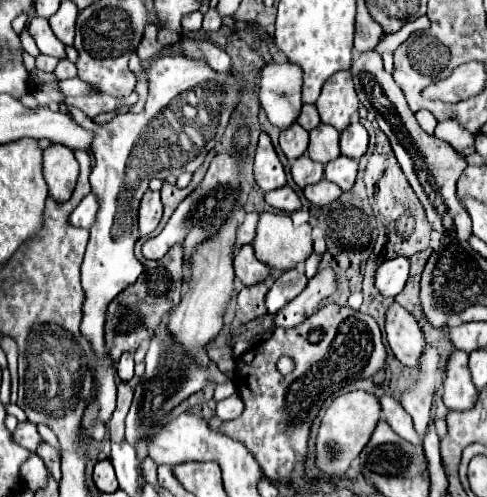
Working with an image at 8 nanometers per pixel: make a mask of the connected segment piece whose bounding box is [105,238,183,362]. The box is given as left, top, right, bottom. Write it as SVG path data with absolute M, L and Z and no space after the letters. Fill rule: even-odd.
M139 238L135 244L135 254L143 264L143 274L141 278L125 288L107 308L107 322L105 322L105 344L109 350L109 356L113 362L119 362L119 356L123 352L135 352L139 344L147 338L153 336L157 324L161 318L177 304L179 300L179 290L183 282L183 260L181 260L181 248L173 246L173 250L163 256L161 260L145 260L141 256L141 244L143 240Z

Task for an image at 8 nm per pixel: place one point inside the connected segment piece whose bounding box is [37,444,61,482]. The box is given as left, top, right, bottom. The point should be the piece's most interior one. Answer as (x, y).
(50, 455)

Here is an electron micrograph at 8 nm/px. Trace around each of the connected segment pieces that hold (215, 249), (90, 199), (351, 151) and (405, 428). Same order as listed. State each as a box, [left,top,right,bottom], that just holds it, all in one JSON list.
[[169,216,237,360],[69,192,99,230],[341,120,369,160],[379,396,421,444]]

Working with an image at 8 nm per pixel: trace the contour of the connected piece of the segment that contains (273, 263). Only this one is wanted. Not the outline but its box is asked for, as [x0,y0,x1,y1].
[253,212,313,270]

